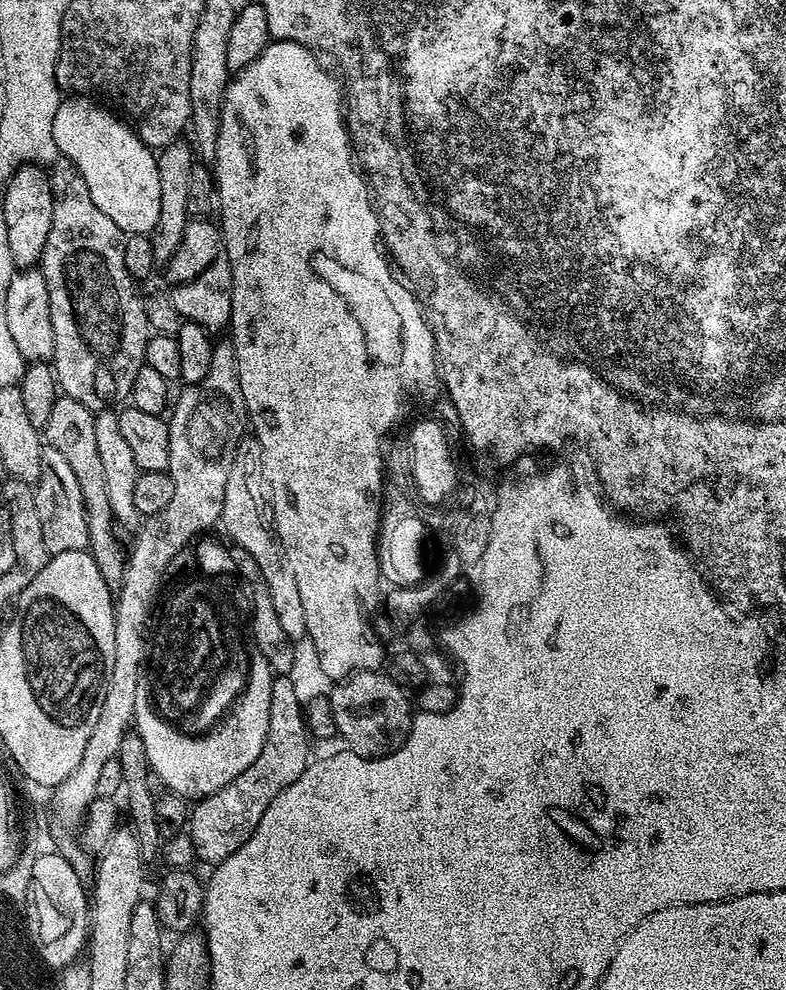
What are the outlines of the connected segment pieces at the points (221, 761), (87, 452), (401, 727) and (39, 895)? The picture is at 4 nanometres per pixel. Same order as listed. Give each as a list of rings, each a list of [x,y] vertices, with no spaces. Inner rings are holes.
[[[259,652],[256,664],[252,664],[252,684],[248,684],[248,693],[240,694],[228,709],[227,717],[197,740],[184,740],[184,736],[176,736],[172,728],[164,728],[164,724],[160,724],[160,720],[156,720],[144,705],[144,692],[138,692],[134,698],[134,732],[145,747],[149,769],[158,774],[169,793],[185,798],[214,794],[222,790],[222,786],[234,782],[234,778],[238,778],[238,774],[242,774],[246,766],[262,754],[266,730],[270,730],[270,686],[273,679],[272,667]]]
[[[60,394],[50,419],[42,429],[43,439],[54,450],[58,450],[70,462],[70,470],[74,470],[74,478],[78,478],[78,486],[82,486],[82,498],[86,506],[86,522],[88,523],[88,546],[98,570],[102,570],[102,578],[110,586],[119,586],[124,577],[126,548],[120,545],[116,537],[118,525],[110,510],[110,497],[106,494],[106,470],[102,470],[102,461],[98,455],[98,445],[94,435],[96,412],[82,406],[82,402],[74,402],[74,398]]]
[[[384,670],[354,672],[347,680],[337,683],[333,692],[327,693],[330,710],[334,710],[334,722],[339,739],[344,739],[347,751],[362,758],[388,758],[394,750],[408,741],[414,715],[410,696],[399,688]]]
[[[46,850],[46,870],[38,870],[38,876],[32,876],[32,880],[38,880],[38,884],[42,884],[36,886],[40,890],[36,892],[36,901],[26,904],[27,929],[33,931],[38,938],[38,944],[34,948],[41,958],[55,970],[63,970],[81,959],[88,942],[90,896],[85,881],[56,850]]]

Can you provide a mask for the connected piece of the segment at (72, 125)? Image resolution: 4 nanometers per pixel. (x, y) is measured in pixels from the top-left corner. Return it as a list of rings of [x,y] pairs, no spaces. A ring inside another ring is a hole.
[[[72,94],[61,99],[58,114],[54,114],[57,153],[78,166],[78,174],[86,178],[90,198],[94,198],[98,210],[102,210],[102,214],[106,214],[106,218],[110,218],[121,233],[151,233],[162,206],[158,191],[157,153],[145,146],[131,124],[115,111],[107,112],[103,106],[92,96]]]

